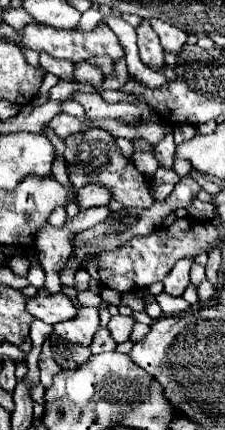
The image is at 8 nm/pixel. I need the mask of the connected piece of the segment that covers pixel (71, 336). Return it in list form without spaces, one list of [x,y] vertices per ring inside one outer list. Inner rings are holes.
[[[78,307],[74,319],[56,323],[50,335],[56,363],[62,369],[76,369],[82,365],[90,357],[88,341],[92,341],[92,333],[96,333],[98,327],[100,317],[96,307]]]

